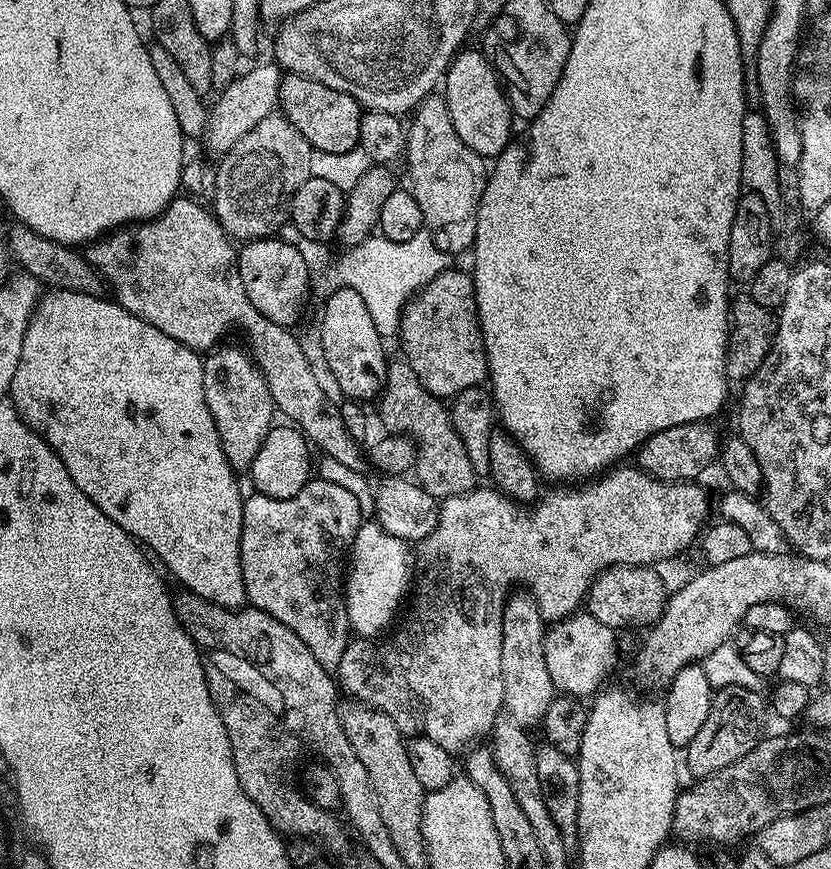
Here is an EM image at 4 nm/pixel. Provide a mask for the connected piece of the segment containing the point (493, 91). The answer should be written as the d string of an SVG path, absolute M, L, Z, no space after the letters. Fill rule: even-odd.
M468 51L457 52L452 63L449 64L442 81L442 95L450 110L454 128L458 130L458 136L466 142L466 146L470 146L470 150L474 150L479 156L495 158L513 139L514 113L491 60L483 51Z

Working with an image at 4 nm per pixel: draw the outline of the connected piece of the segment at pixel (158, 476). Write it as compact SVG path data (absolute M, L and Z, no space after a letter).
M65 288L48 290L41 295L40 303L32 311L32 316L28 320L28 329L22 338L22 358L18 358L18 370L14 370L10 403L20 419L53 448L66 466L70 478L74 478L78 490L82 490L82 494L86 494L86 498L90 498L90 502L94 502L94 506L98 506L98 510L102 510L106 518L118 522L118 526L129 532L133 540L143 545L157 561L160 559L184 583L181 585L187 591L195 596L201 596L211 604L239 610L246 604L240 565L240 535L245 497L240 496L240 488L236 485L237 473L230 466L222 450L218 430L214 426L214 418L206 406L204 362L201 353L170 338L170 334L162 334L162 330L150 326L150 322L130 314L122 305L116 303L115 299L104 299L100 296L71 292Z

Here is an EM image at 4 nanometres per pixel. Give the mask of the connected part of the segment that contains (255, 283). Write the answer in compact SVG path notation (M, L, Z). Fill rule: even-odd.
M279 238L249 240L239 249L238 263L242 286L253 306L270 322L291 329L308 300L308 288L310 292L308 267L296 245Z

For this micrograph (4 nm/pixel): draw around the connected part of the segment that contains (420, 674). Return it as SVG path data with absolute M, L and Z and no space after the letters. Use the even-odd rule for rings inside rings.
M628 466L617 467L615 470L593 479L591 482L585 483L581 487L584 488L581 492L552 492L537 508L532 508L529 512L524 509L527 508L524 506L516 508L517 505L511 499L492 486L480 488L477 492L470 493L471 491L469 491L467 494L459 496L444 496L442 500L444 505L440 504L438 508L439 516L436 528L419 545L420 557L417 558L416 562L414 560L415 567L416 564L420 567L420 573L416 572L414 576L416 597L412 600L412 613L405 618L404 628L398 629L393 636L388 634L377 640L356 638L348 643L346 650L342 654L342 662L335 670L343 695L345 692L348 698L353 701L374 708L391 718L400 727L401 733L405 737L424 736L430 742L438 742L438 746L442 746L447 752L453 754L463 753L469 746L475 745L479 741L476 740L479 736L487 737L492 729L497 727L498 719L496 720L496 715L501 715L504 705L504 687L502 686L502 634L504 631L502 630L502 614L504 613L504 603L507 602L510 595L508 587L511 584L520 583L524 587L521 589L530 593L532 600L536 604L536 609L540 612L541 620L555 622L573 615L579 609L576 607L579 604L581 607L585 603L588 591L592 589L592 583L607 568L613 566L656 566L659 565L659 560L668 560L671 556L686 551L692 543L692 547L697 543L698 537L705 527L704 519L708 516L708 496L699 488L699 483L661 482L647 473L641 472L637 467L624 467Z

